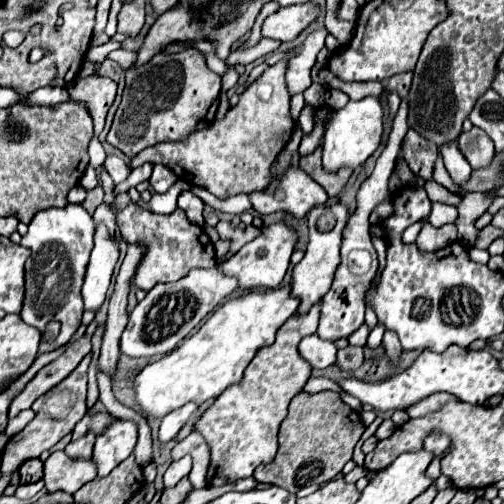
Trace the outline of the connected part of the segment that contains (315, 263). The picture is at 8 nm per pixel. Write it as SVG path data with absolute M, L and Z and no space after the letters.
M329 204L329 210L335 214L335 228L329 232L321 232L315 224L317 224L317 216L321 214L321 208L315 208L313 212L309 212L309 246L307 252L303 256L303 260L293 268L291 272L291 296L299 298L299 310L297 314L305 314L311 310L313 304L317 304L331 288L333 282L333 274L335 268L339 264L339 246L341 246L341 228L345 228L345 220L347 220L347 208L343 204Z

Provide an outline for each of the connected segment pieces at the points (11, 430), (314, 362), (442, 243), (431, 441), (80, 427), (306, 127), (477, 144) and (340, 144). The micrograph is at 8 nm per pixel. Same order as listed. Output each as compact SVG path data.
M23 410L17 418L9 420L5 434L7 434L7 436L15 436L17 432L21 432L21 430L25 428L25 424L27 424L29 420L33 420L33 416L35 416L35 412L33 412L33 410Z
M311 334L299 342L299 354L311 364L311 368L325 368L335 364L337 348L333 342L325 342L317 334Z
M427 224L425 230L421 230L421 234L417 236L417 246L427 252L437 252L437 250L447 248L455 240L457 240L457 226L455 224L445 224L441 228Z
M433 434L425 440L425 450L431 452L435 458L441 456L447 448L449 448L449 438L443 436L443 434Z
M89 410L89 412L83 416L83 420L77 422L77 426L75 426L75 430L73 430L73 440L83 438L89 430L95 432L95 436L99 436L99 434L103 434L105 428L109 428L109 424L113 424L115 420L117 420L117 418L115 418L113 414L109 414L109 412L93 412L93 410Z
M305 105L297 120L304 134L309 134L313 129L313 110L312 106Z
M473 128L471 132L463 132L457 140L459 150L463 152L463 156L467 158L467 162L471 164L471 168L487 168L495 156L493 150L493 140L481 130L481 128Z
M363 98L359 102L349 102L345 108L337 110L327 126L323 142L323 168L325 172L337 172L345 166L351 170L359 168L379 146L383 132L383 108L377 98Z

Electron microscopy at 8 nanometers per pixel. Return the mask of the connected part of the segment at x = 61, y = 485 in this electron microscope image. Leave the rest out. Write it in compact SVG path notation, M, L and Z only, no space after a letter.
M63 450L53 452L53 454L45 460L45 464L43 464L43 480L45 480L45 488L47 488L47 492L63 490L63 492L75 494L83 484L91 482L93 478L95 478L93 460L71 460Z

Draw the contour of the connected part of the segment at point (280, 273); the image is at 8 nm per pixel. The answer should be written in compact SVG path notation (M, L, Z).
M283 222L265 226L263 234L255 240L247 242L239 252L235 252L229 260L219 262L217 268L225 276L235 276L239 280L239 290L251 290L251 288L277 288L287 272L289 258L293 254L293 246L297 242L297 236L291 228L287 228Z

